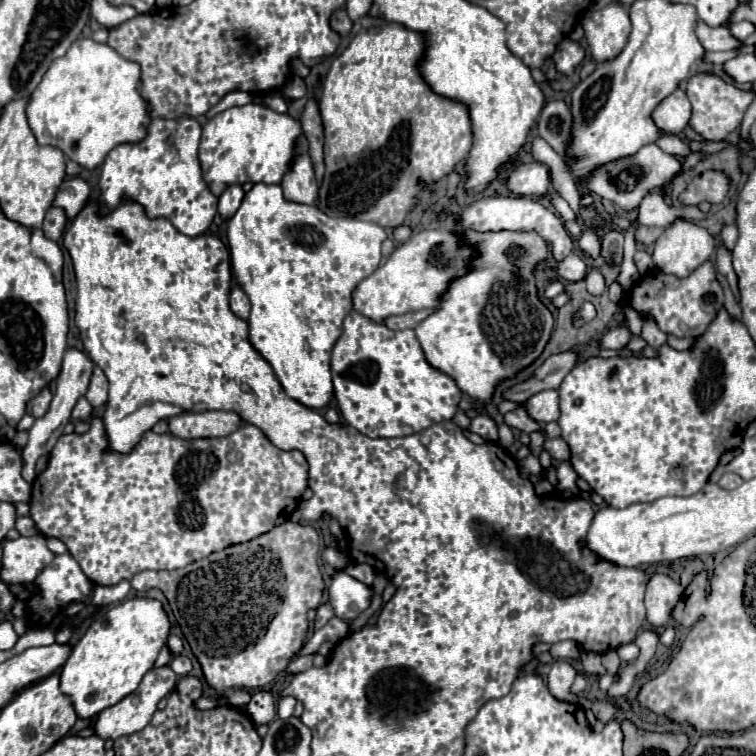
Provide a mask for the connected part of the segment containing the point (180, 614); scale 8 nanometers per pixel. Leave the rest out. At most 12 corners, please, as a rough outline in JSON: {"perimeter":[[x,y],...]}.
{"perimeter":[[287,520],[165,594],[219,706],[303,648],[323,602],[315,528]]}

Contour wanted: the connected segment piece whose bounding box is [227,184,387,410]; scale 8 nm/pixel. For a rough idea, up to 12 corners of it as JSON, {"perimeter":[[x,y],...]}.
{"perimeter":[[255,184],[229,220],[253,348],[289,398],[329,356],[385,230]]}

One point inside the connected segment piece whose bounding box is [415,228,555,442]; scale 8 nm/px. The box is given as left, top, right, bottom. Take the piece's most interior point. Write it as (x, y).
(490, 324)

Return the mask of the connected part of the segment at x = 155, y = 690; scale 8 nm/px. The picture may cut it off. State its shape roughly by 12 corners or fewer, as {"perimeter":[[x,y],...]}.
{"perimeter":[[169,666],[151,668],[139,688],[97,716],[103,740],[143,730],[175,688]]}

